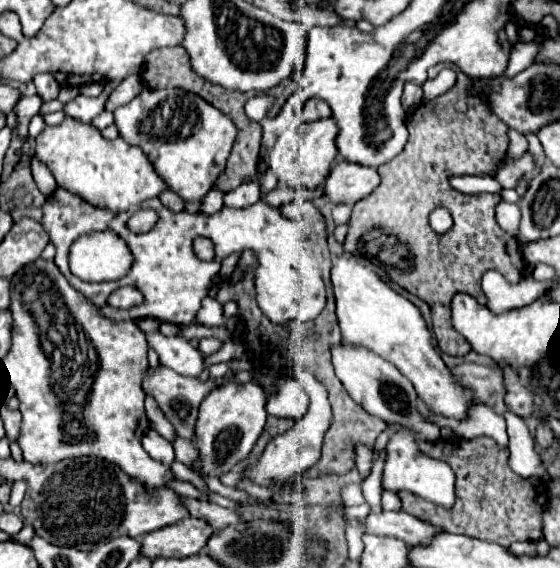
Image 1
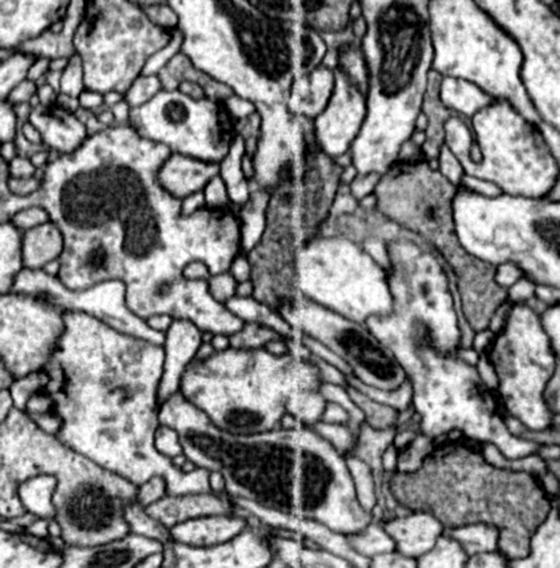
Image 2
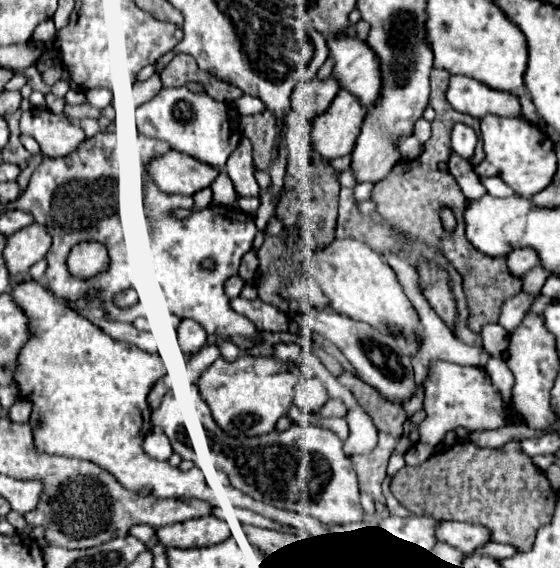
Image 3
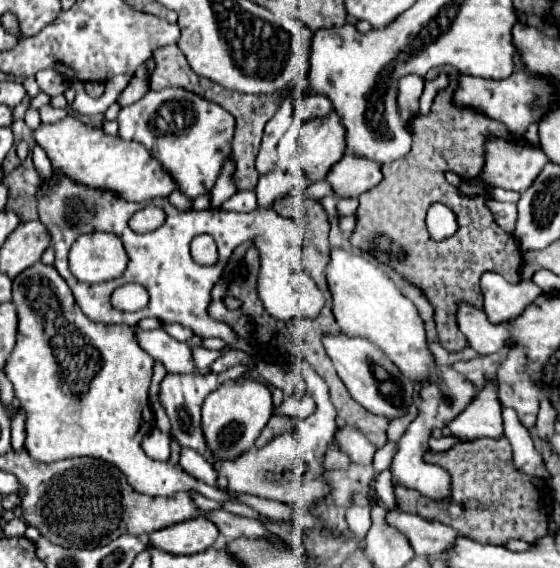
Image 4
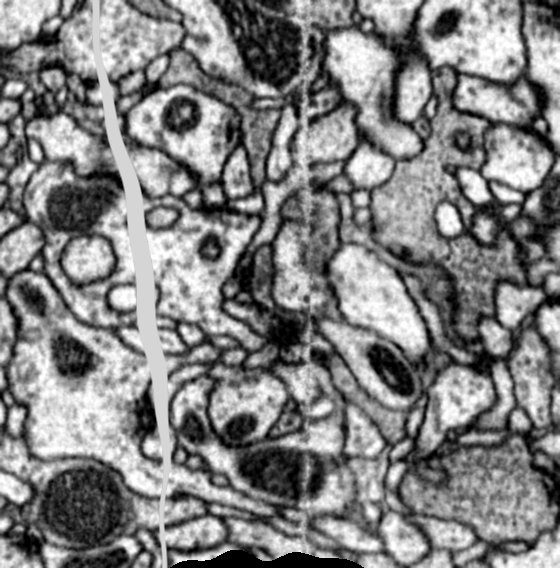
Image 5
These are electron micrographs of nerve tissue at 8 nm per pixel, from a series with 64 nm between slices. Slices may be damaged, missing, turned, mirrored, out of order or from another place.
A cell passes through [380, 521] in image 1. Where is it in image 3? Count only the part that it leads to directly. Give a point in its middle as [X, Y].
[466, 537]

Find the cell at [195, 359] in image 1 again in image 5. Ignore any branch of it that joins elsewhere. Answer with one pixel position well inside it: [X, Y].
[167, 341]

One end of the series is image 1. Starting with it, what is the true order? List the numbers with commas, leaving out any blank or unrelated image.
1, 4, 5, 3, 2

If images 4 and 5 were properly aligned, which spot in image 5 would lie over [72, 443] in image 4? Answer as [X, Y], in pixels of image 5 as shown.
[67, 444]

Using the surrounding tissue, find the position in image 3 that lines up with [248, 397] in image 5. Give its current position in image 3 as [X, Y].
[247, 397]

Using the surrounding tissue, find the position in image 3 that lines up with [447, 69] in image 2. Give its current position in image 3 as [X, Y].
[452, 68]

